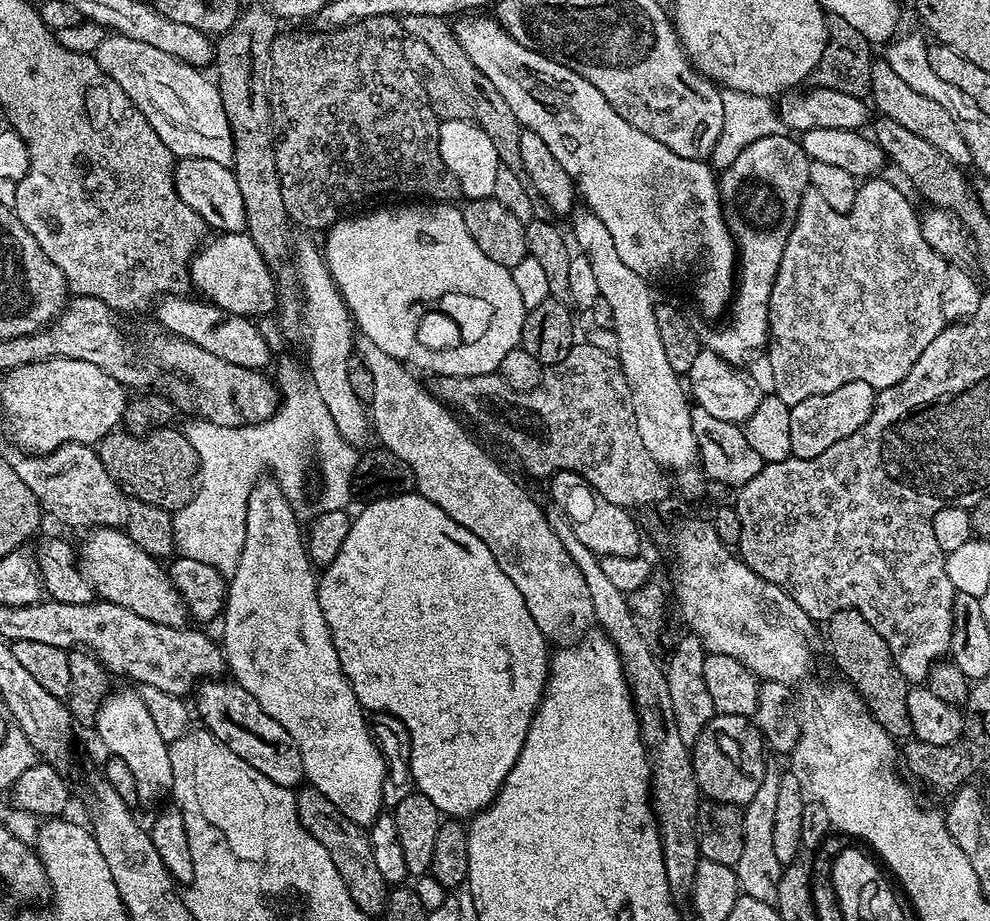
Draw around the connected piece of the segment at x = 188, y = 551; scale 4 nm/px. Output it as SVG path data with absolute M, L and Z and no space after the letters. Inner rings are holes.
M197 491L191 502L172 516L172 533L176 539L175 551L181 556L189 556L198 562L206 562L206 566L214 566L214 570L221 572L224 577L231 577L238 566L238 558L242 558L248 518L245 501L236 499L240 498L229 498L227 495L216 492Z

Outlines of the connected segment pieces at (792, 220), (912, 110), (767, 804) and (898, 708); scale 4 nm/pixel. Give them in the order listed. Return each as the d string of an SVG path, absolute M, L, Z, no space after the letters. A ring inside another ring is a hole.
M777 134L758 138L758 142L752 142L746 146L734 160L729 168L723 169L718 178L730 176L740 176L744 178L744 228L742 234L738 237L738 232L732 232L732 239L738 249L738 291L730 305L730 315L727 317L728 325L725 328L716 328L708 337L703 337L702 344L709 352L717 352L729 364L739 365L740 360L747 358L751 352L756 352L765 347L768 342L768 303L770 294L774 286L774 278L778 274L778 266L782 254L786 250L786 242L792 233L792 227L796 224L796 215L800 209L800 203L805 192L809 191L808 165L810 163L808 156L804 153L804 145L799 139L793 138L788 134Z
M876 62L872 65L870 100L874 108L876 103L879 115L883 119L898 122L898 126L906 126L906 130L914 130L918 138L926 138L930 146L942 150L942 154L946 154L950 162L961 166L972 164L970 148L966 146L966 140L958 131L958 122L954 122L954 118L950 118L949 112L938 106L938 102L926 98L926 94L918 94L918 90L910 90L910 86L906 86L906 82L902 82L902 78L898 78L898 74L890 70L887 62Z
M765 775L762 786L748 804L743 805L744 841L742 842L742 858L734 866L737 881L743 895L754 898L758 902L772 904L778 894L778 884L782 866L774 854L774 814L778 803L778 782L780 776Z
M838 610L826 621L828 628L828 652L841 672L843 679L855 688L860 699L864 701L869 712L890 734L893 740L904 742L912 736L910 726L910 710L906 710L906 698L910 682L898 670L894 658L890 654L890 646L882 642L882 634L858 614L858 610Z

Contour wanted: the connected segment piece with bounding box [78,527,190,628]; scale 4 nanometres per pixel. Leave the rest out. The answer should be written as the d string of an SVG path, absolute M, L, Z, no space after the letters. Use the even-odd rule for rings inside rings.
M95 527L80 544L78 563L80 573L91 583L95 595L100 600L108 600L114 606L126 606L126 610L134 610L134 614L142 614L142 618L150 618L150 622L158 622L164 626L185 627L190 617L184 607L180 593L172 584L171 577L160 569L161 561L157 557L146 554L128 537L127 531L120 528Z

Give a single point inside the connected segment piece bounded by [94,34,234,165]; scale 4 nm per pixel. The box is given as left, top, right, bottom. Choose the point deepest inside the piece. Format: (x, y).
(186, 110)

